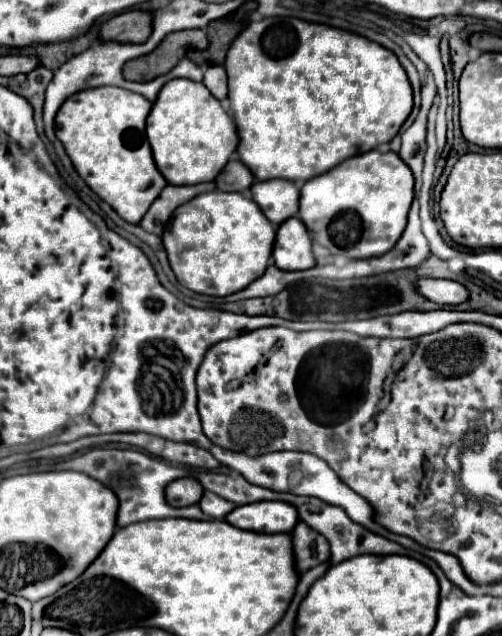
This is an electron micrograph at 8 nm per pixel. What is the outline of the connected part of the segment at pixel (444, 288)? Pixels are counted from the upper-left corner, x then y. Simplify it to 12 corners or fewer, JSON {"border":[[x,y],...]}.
{"border":[[421,278],[415,288],[437,304],[455,306],[469,298],[453,280]]}

